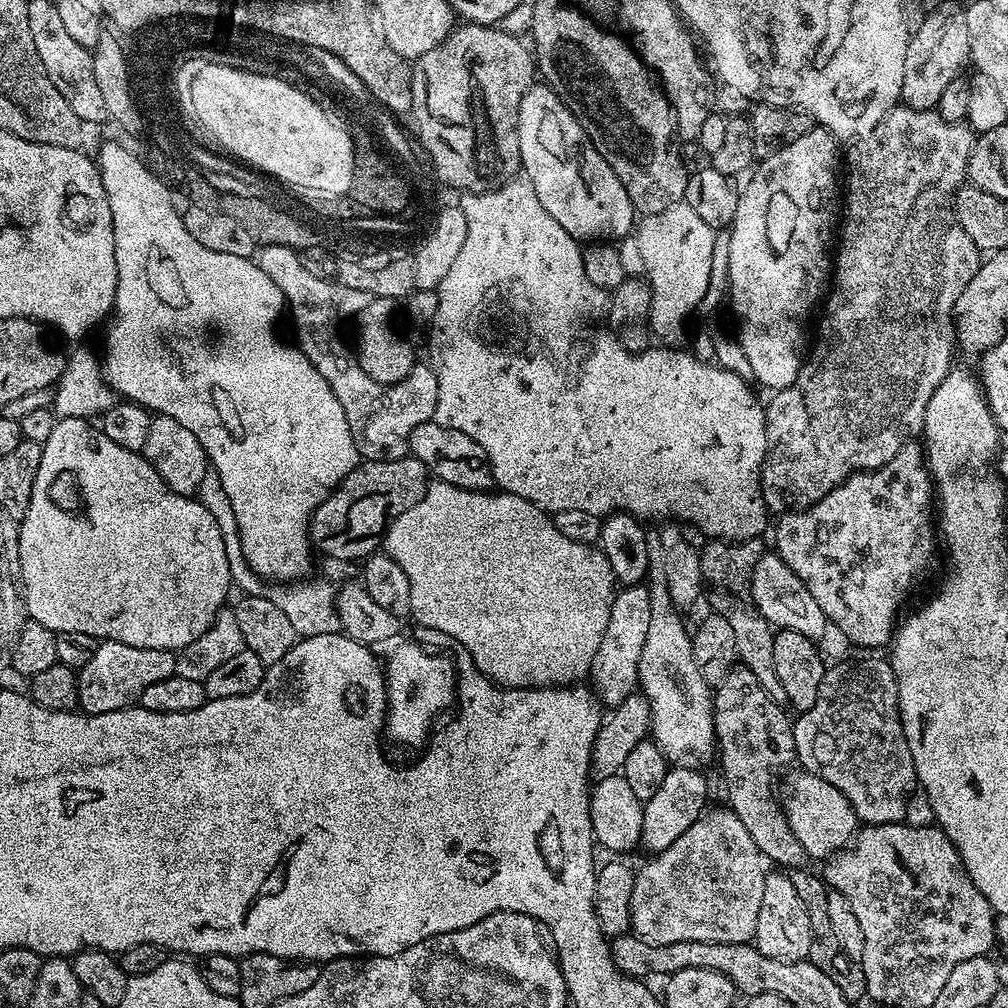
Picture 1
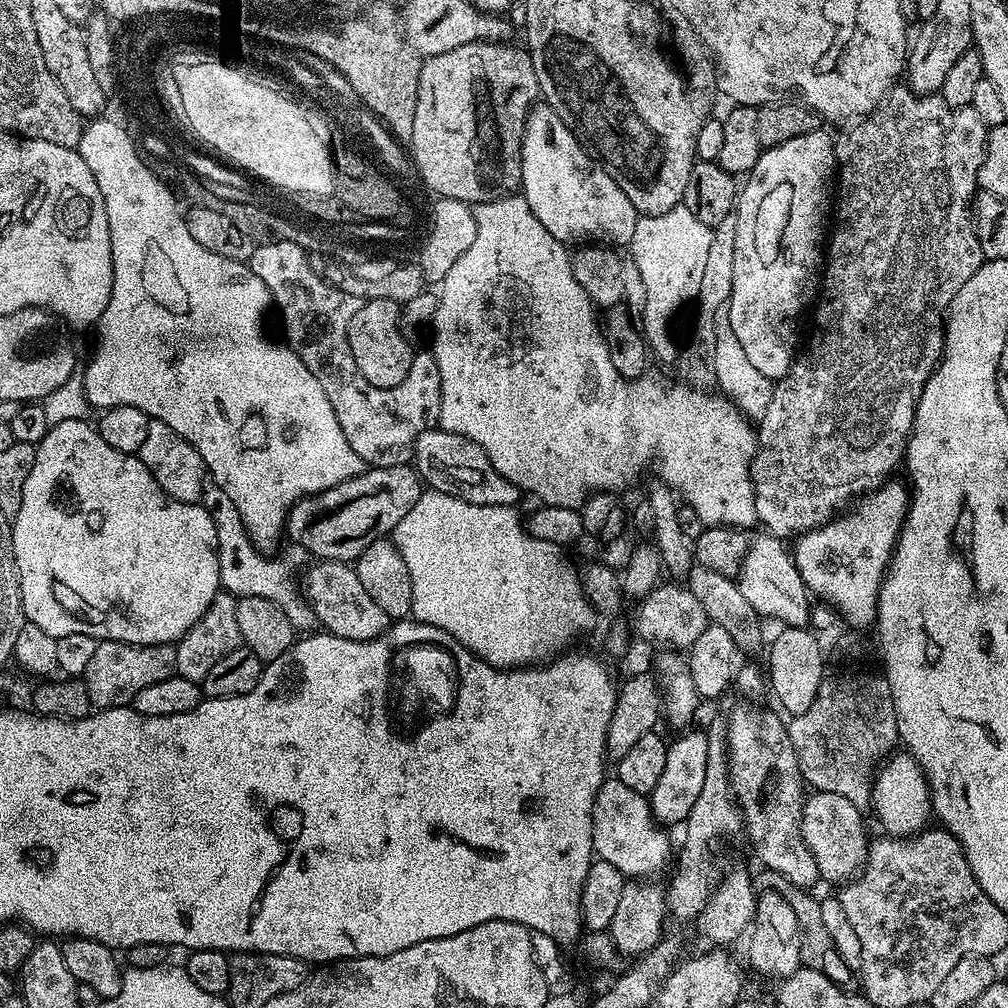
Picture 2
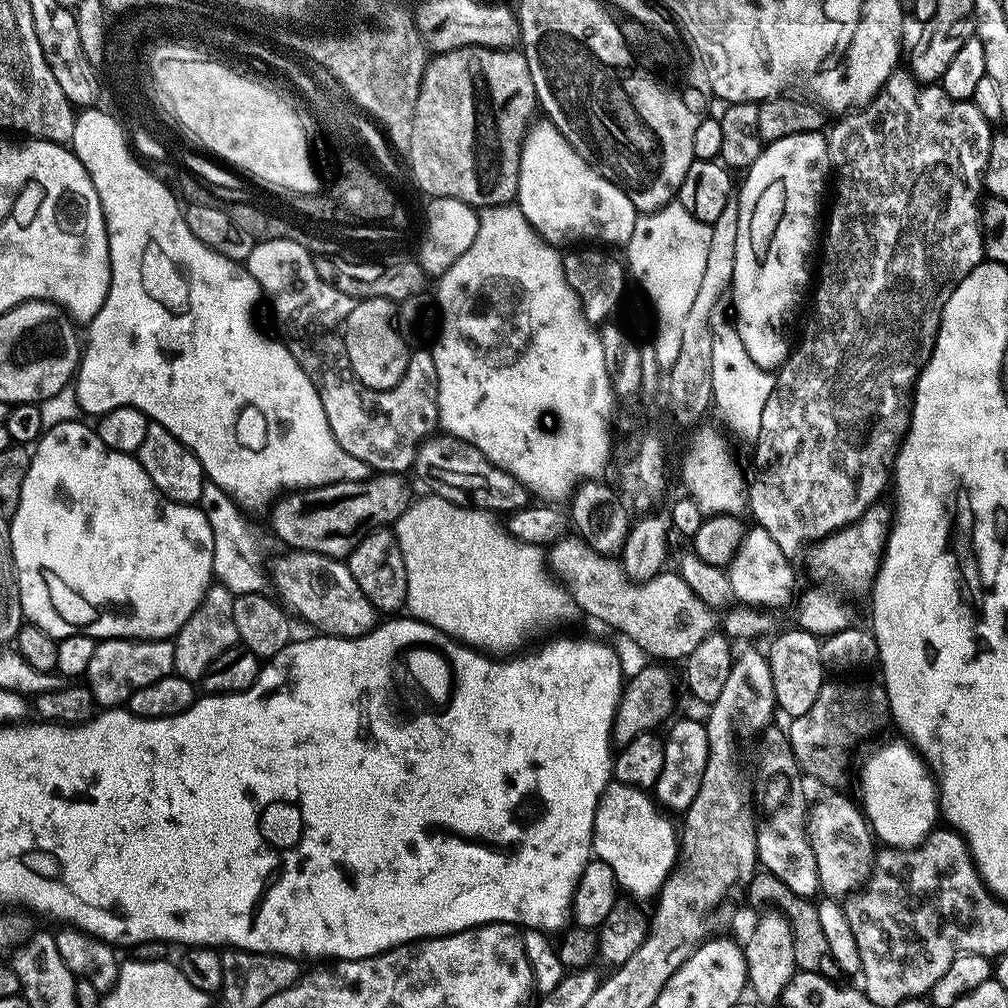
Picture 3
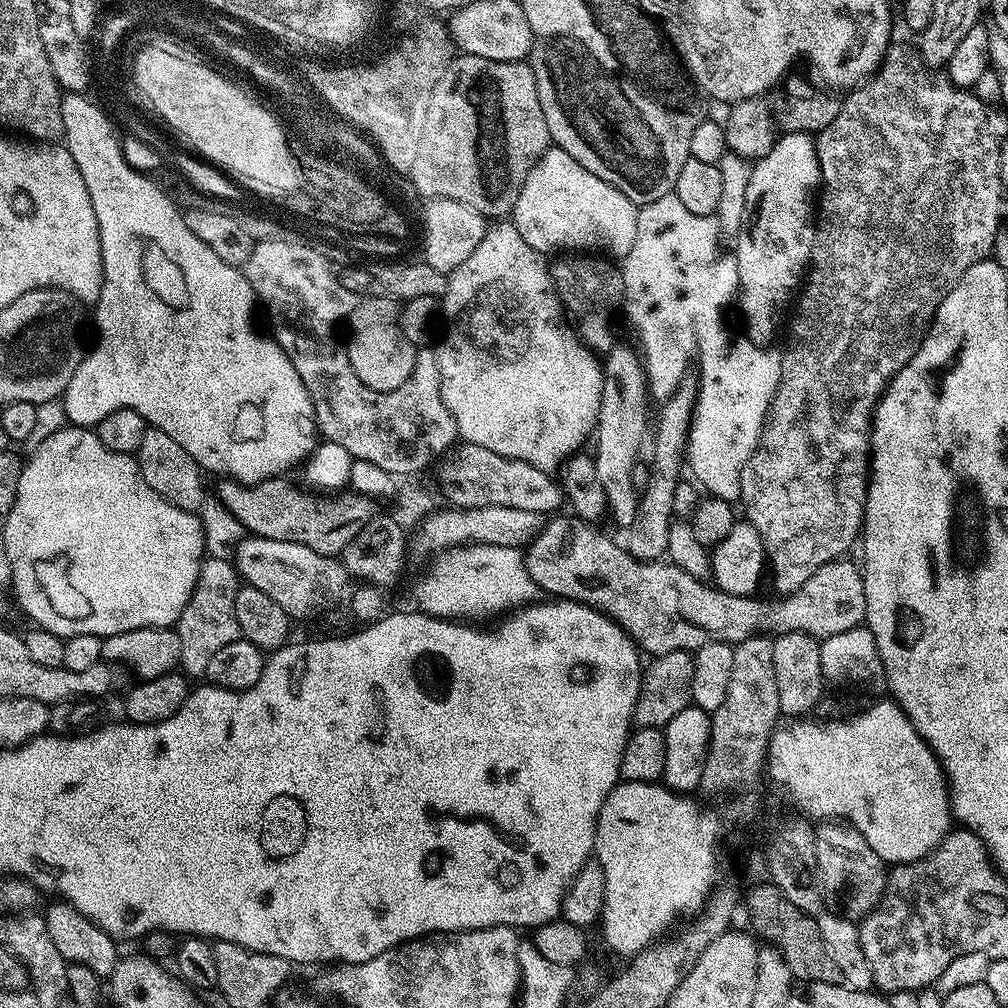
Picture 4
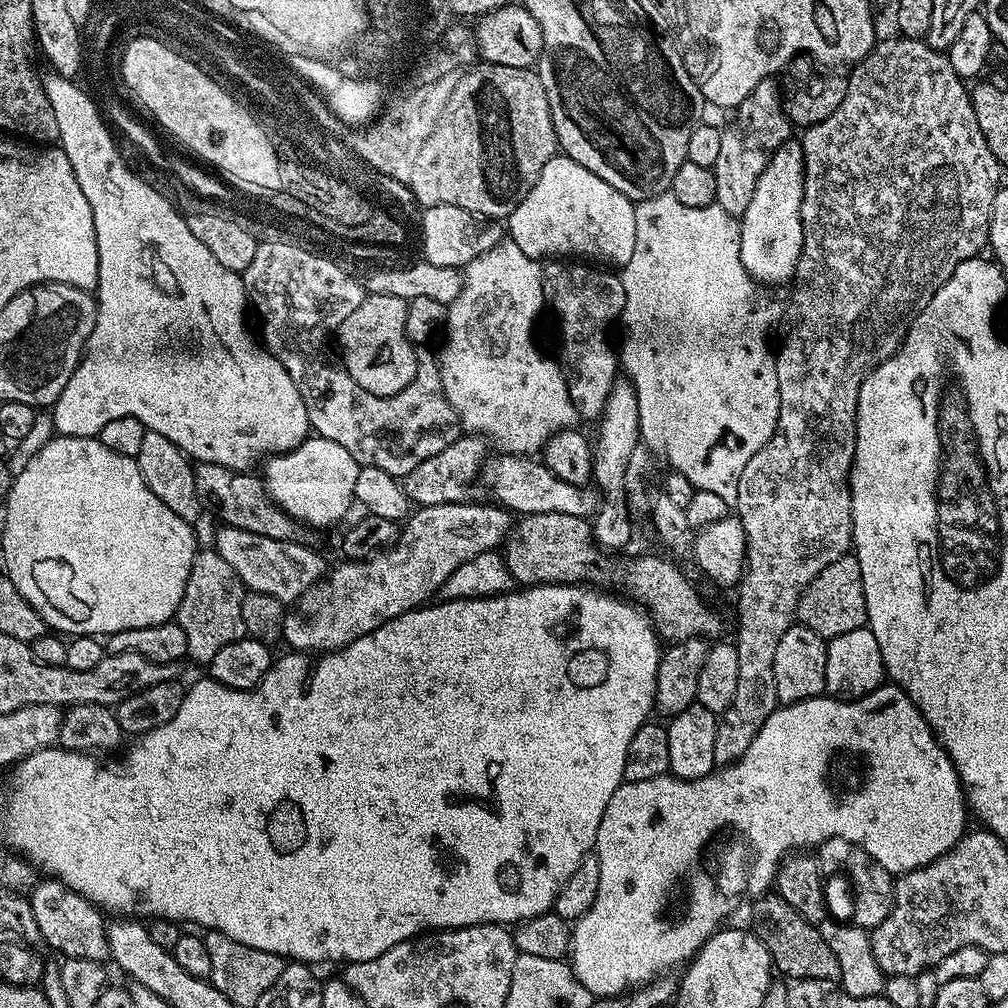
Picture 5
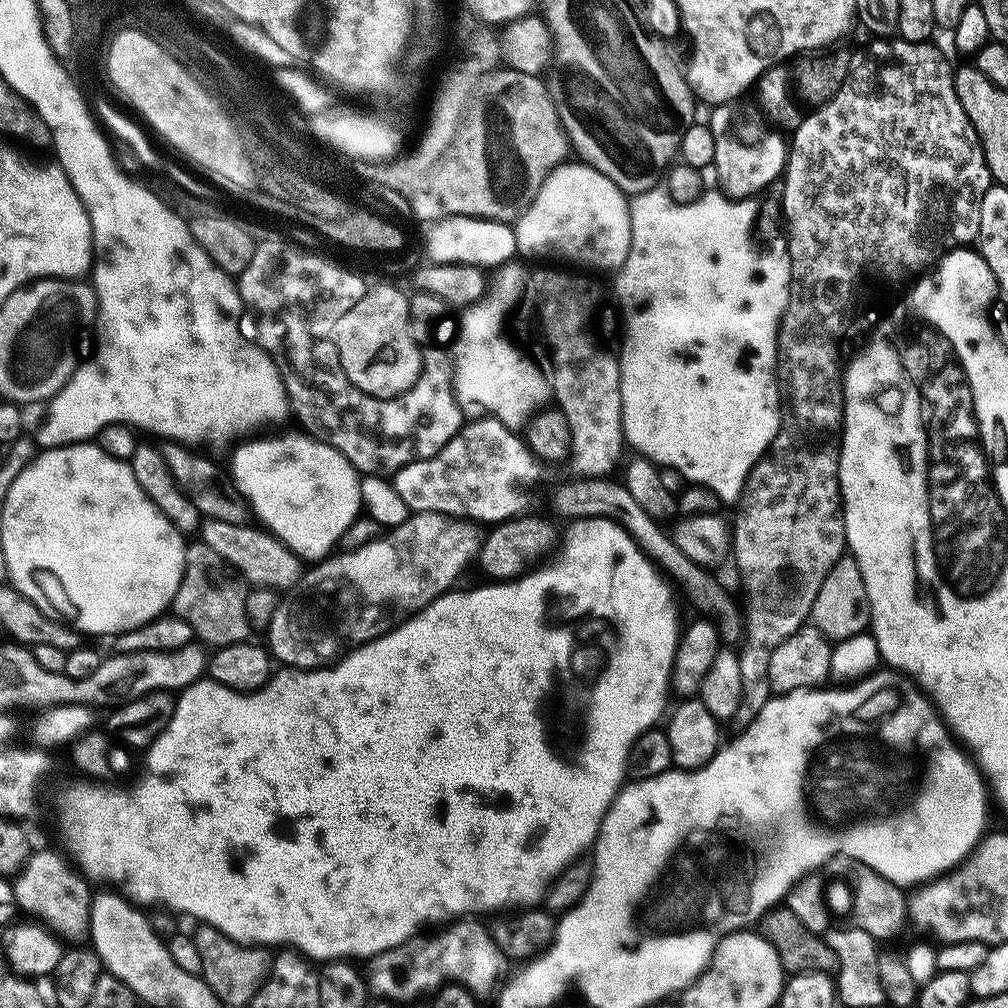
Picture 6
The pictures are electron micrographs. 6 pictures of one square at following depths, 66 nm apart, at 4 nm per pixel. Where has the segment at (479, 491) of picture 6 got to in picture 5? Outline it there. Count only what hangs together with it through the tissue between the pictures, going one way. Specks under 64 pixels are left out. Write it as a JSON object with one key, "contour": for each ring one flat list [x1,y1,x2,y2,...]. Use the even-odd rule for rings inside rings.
{"contour":[[464,434,446,450,418,462,410,474,403,477,402,487,409,501,416,506,438,506,439,504,463,504,471,501,472,483,477,483,482,472,482,465,489,455,489,445,485,437,479,434]]}

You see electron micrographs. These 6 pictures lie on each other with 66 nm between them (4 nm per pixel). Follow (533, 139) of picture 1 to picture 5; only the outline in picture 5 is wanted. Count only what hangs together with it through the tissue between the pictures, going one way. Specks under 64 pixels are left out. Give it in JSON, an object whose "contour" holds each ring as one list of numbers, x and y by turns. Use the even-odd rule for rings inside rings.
{"contour":[[557,154,550,162,546,162,546,166,542,166,538,182,534,182,526,198,522,198,520,205,507,217,507,235,516,243,518,250,522,250,522,254,533,258,587,258,589,261,603,262,608,266,623,266,630,262,634,254,635,213,636,204,618,190,614,190,610,182,602,182,598,174,590,174,586,166,578,166,578,162,574,162,569,156]]}

